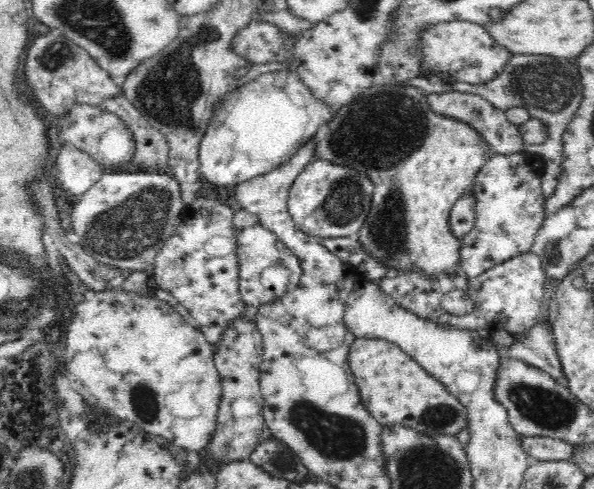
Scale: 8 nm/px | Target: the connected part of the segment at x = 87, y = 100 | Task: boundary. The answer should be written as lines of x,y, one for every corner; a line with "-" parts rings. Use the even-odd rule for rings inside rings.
51,34
41,36
29,50
27,58
27,82
45,110
59,116
71,110
73,105
91,105
99,107
108,98
121,95
121,87
113,83
111,75
101,68
83,48
63,46

